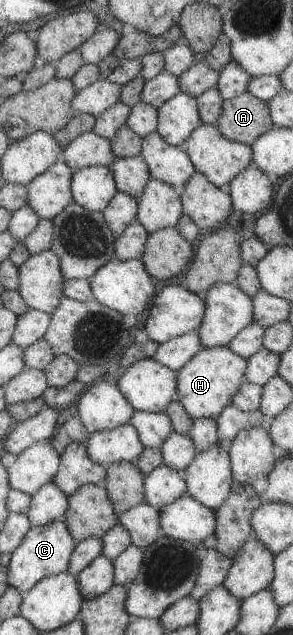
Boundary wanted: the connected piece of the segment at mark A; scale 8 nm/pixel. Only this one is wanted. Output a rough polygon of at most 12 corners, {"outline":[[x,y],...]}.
{"outline":[[247,91],[223,100],[222,137],[251,145],[273,126],[266,102]]}

